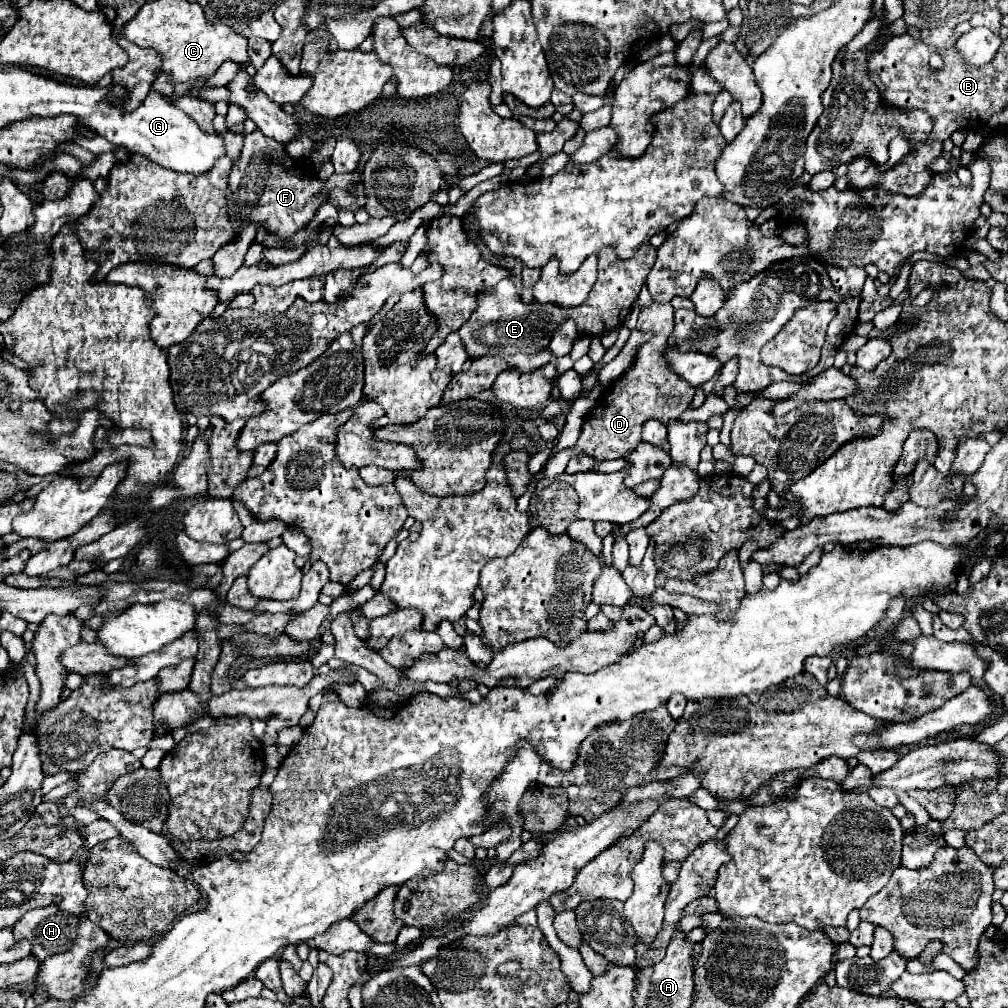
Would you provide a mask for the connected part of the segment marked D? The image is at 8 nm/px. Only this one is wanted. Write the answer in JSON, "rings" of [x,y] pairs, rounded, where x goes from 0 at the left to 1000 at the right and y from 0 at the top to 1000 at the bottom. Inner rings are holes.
{"rings":[[[646,302],[644,306],[638,306],[632,317],[632,325],[638,329],[648,329],[648,335],[634,347],[630,359],[624,363],[624,367],[612,375],[602,387],[600,393],[596,395],[596,401],[590,403],[578,425],[572,440],[564,446],[559,446],[551,450],[541,462],[539,470],[541,472],[555,472],[561,468],[561,462],[566,452],[572,450],[582,450],[590,456],[612,456],[612,454],[622,454],[632,440],[636,438],[636,423],[642,417],[654,417],[662,421],[666,415],[674,415],[684,401],[688,399],[689,393],[689,383],[672,373],[660,355],[656,353],[656,345],[660,343],[660,337],[664,329],[668,329],[668,304],[666,302]]]}

